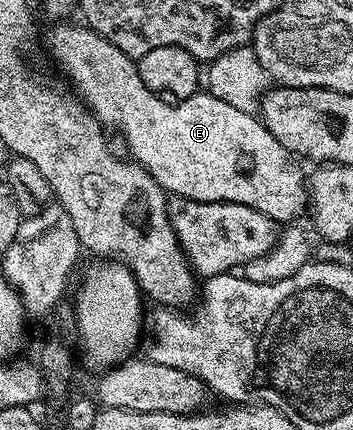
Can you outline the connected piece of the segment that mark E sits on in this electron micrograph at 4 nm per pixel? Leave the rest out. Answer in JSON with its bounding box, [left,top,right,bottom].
[48,22,309,226]

